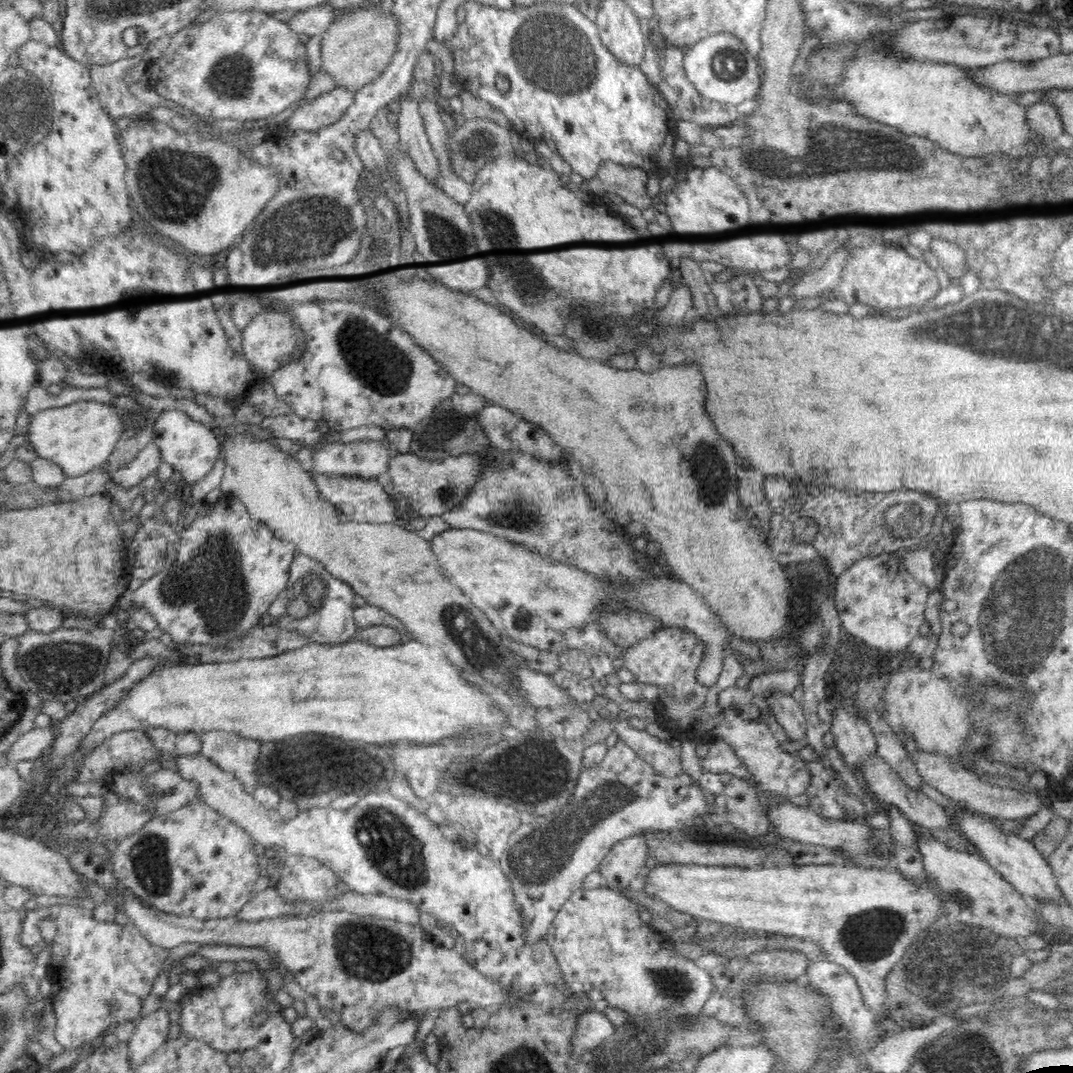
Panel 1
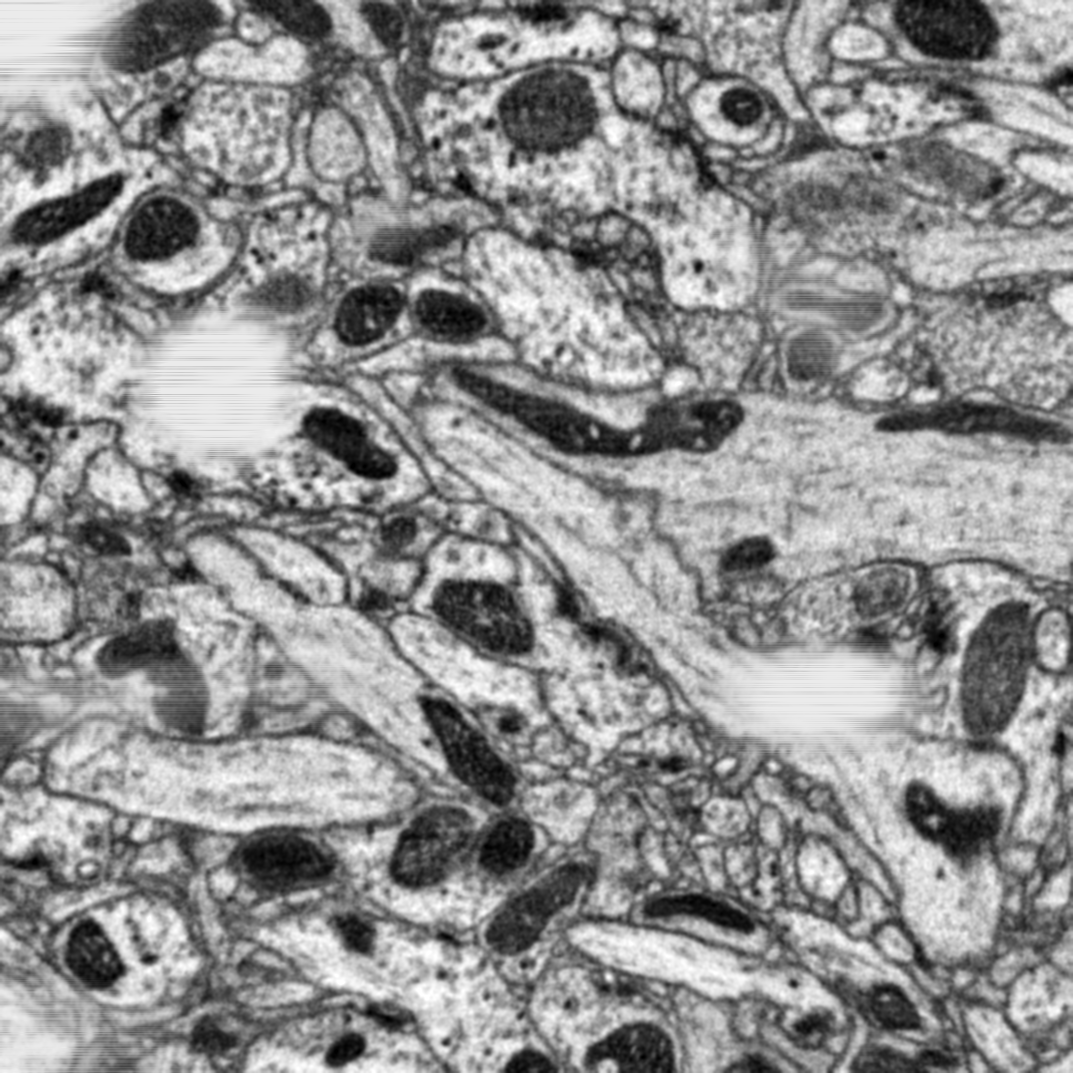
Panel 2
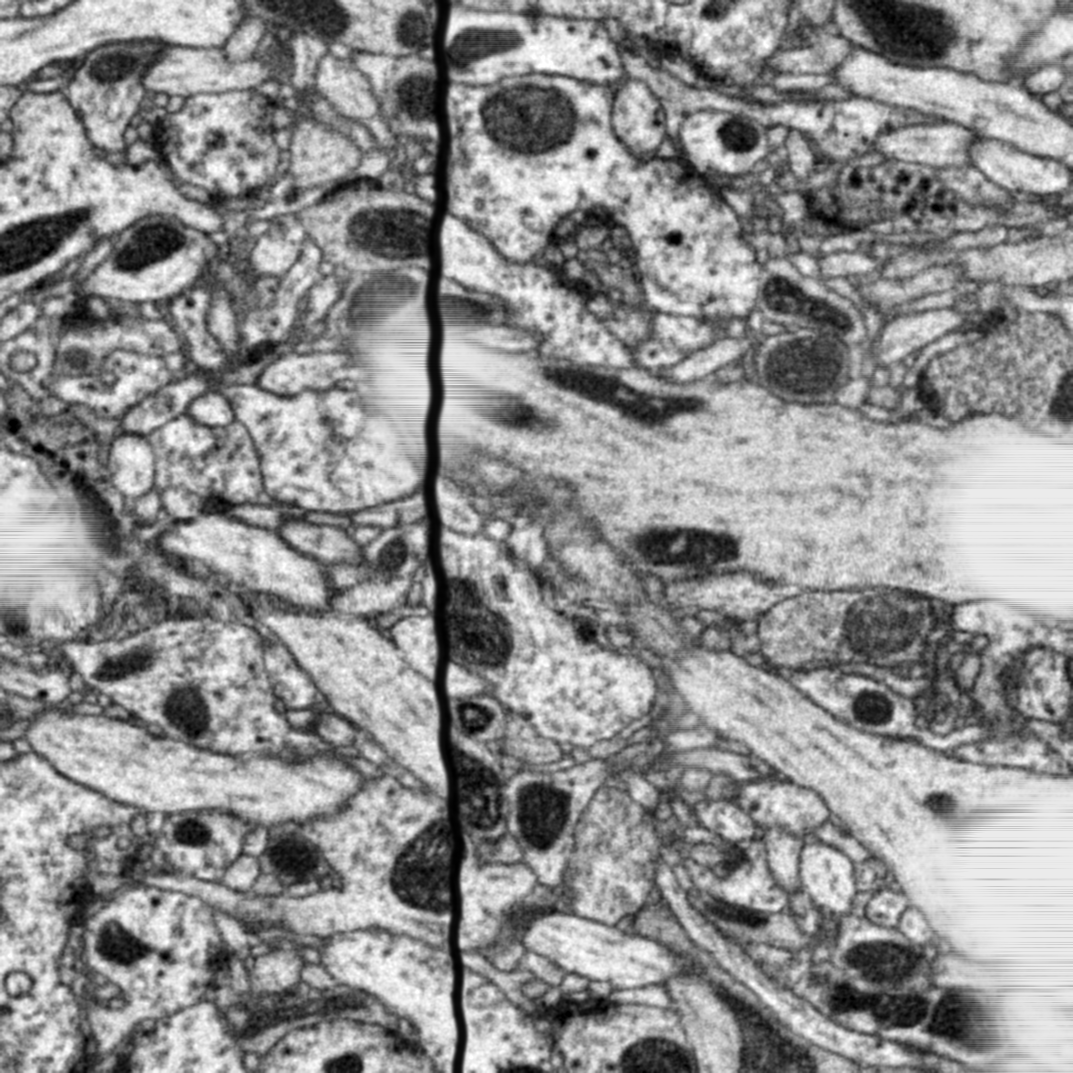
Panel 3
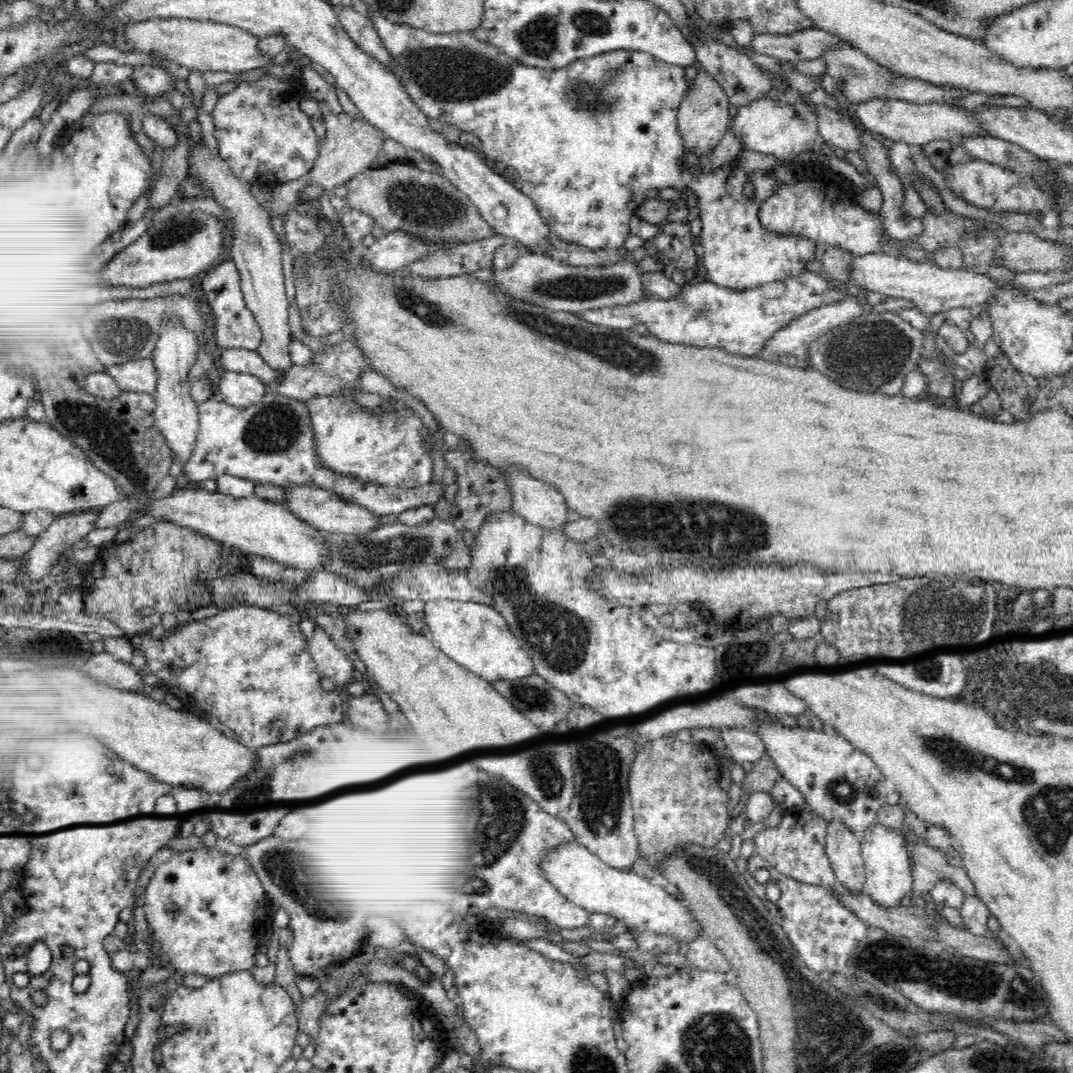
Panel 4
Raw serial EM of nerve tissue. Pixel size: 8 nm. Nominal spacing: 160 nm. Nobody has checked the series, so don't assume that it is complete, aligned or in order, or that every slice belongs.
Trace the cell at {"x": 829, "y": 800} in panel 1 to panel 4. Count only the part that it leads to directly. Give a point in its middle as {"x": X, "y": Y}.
{"x": 798, "y": 849}

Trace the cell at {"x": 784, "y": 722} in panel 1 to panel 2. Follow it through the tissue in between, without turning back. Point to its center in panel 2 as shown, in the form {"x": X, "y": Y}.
{"x": 771, "y": 827}

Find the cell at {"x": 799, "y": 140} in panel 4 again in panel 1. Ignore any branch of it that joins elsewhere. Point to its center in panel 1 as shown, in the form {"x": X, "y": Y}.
{"x": 719, "y": 67}

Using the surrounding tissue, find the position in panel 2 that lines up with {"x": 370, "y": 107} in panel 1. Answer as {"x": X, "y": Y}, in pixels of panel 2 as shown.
{"x": 362, "y": 187}

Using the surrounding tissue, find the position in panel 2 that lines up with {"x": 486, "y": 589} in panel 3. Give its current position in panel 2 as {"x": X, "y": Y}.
{"x": 515, "y": 597}

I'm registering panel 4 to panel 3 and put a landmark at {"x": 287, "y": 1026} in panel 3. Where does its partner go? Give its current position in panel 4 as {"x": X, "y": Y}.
{"x": 329, "y": 988}

